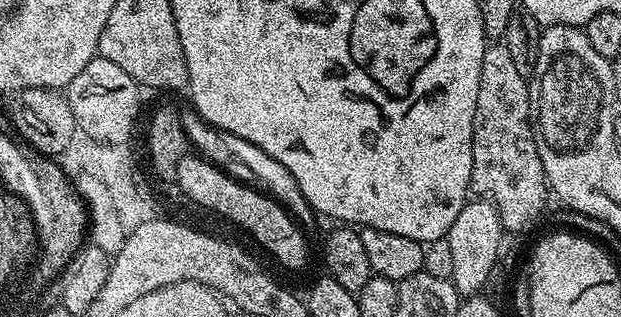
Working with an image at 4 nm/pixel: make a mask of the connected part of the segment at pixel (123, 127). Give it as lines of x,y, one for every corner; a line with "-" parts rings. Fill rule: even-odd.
96,58
69,82
65,95
69,106
78,112
82,125
78,131
98,140
101,143
128,143
135,132
135,123
139,120
139,92
140,85
136,84
121,66
113,62

